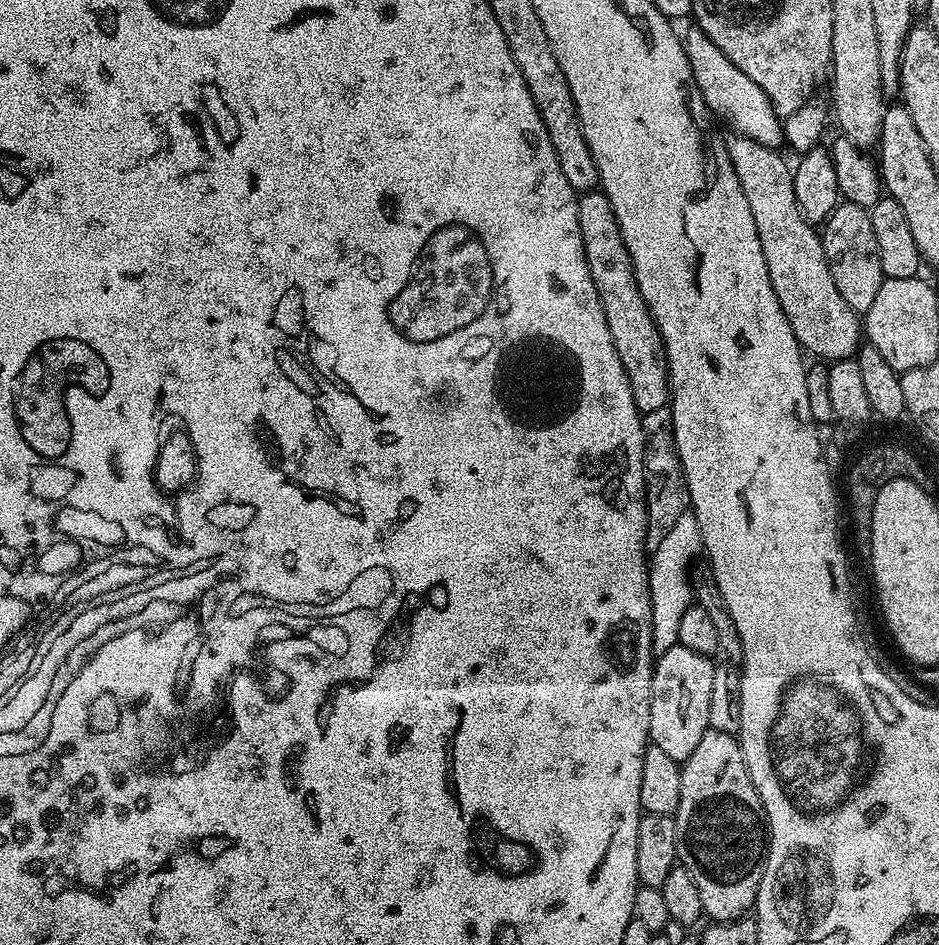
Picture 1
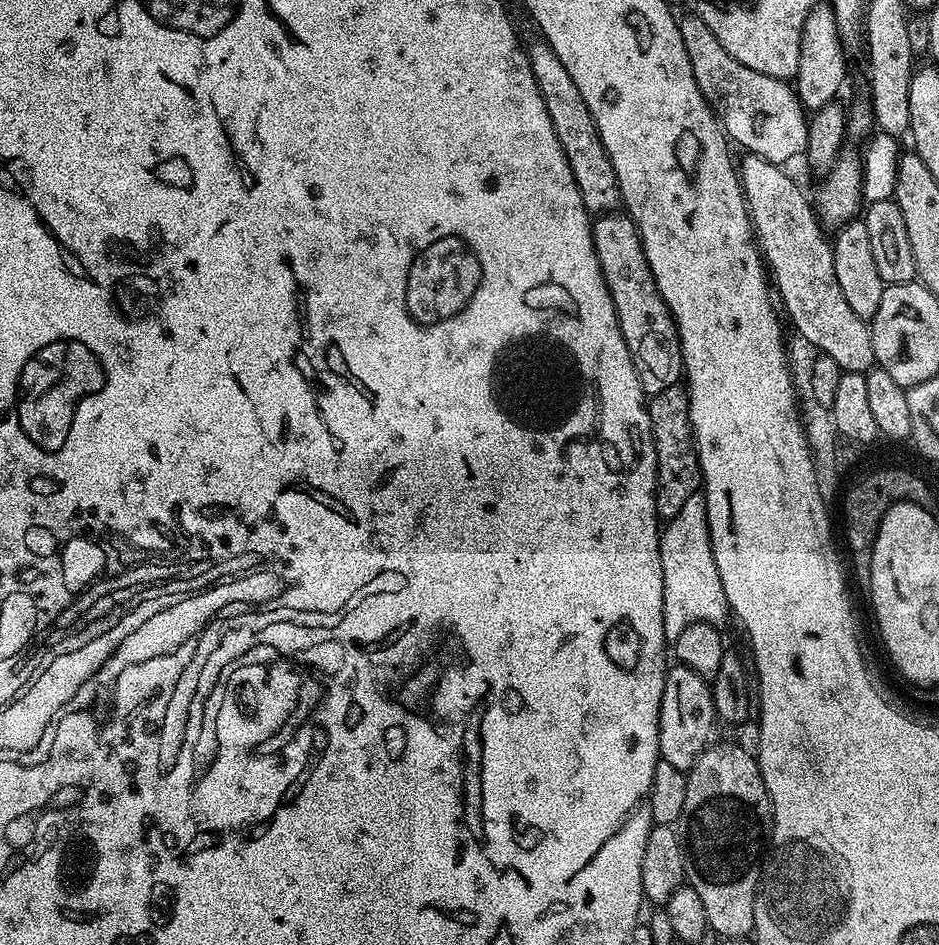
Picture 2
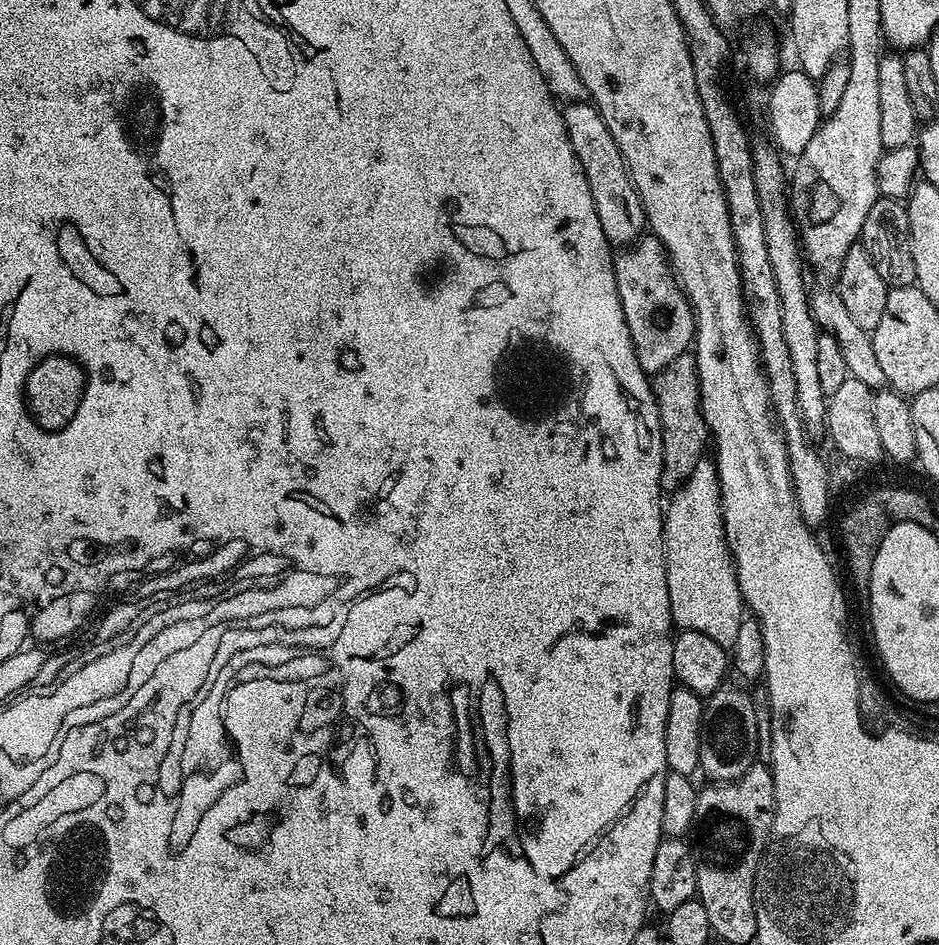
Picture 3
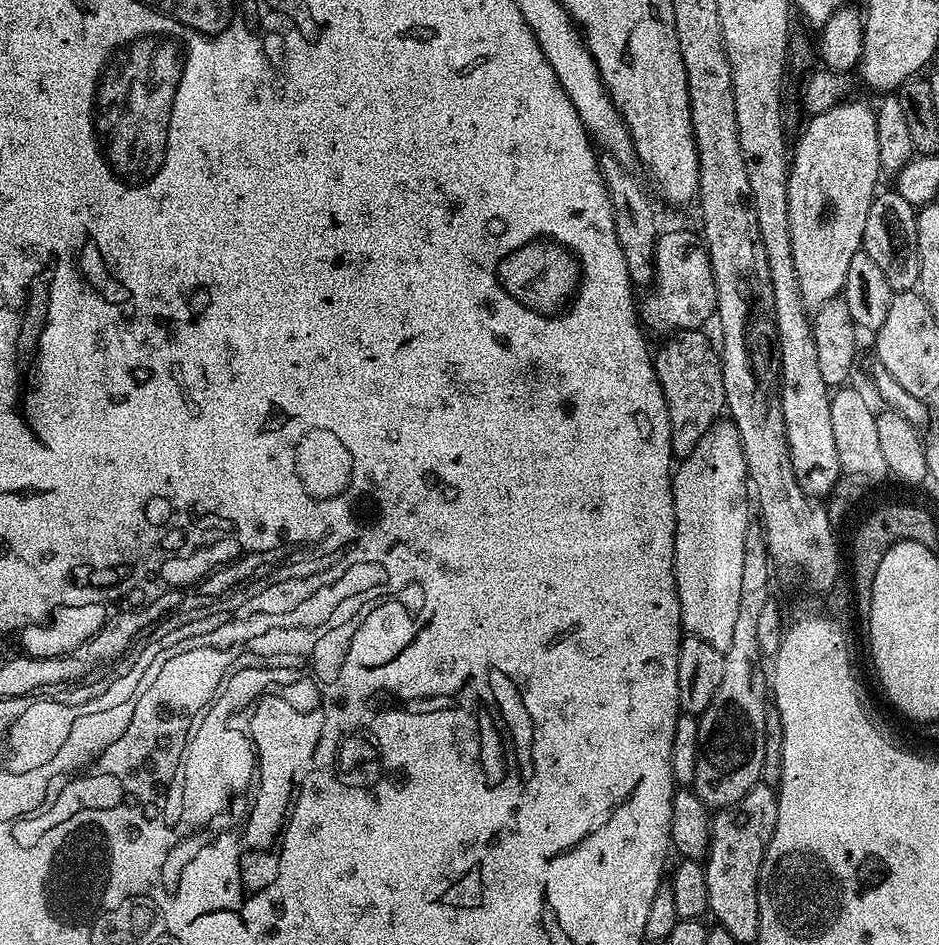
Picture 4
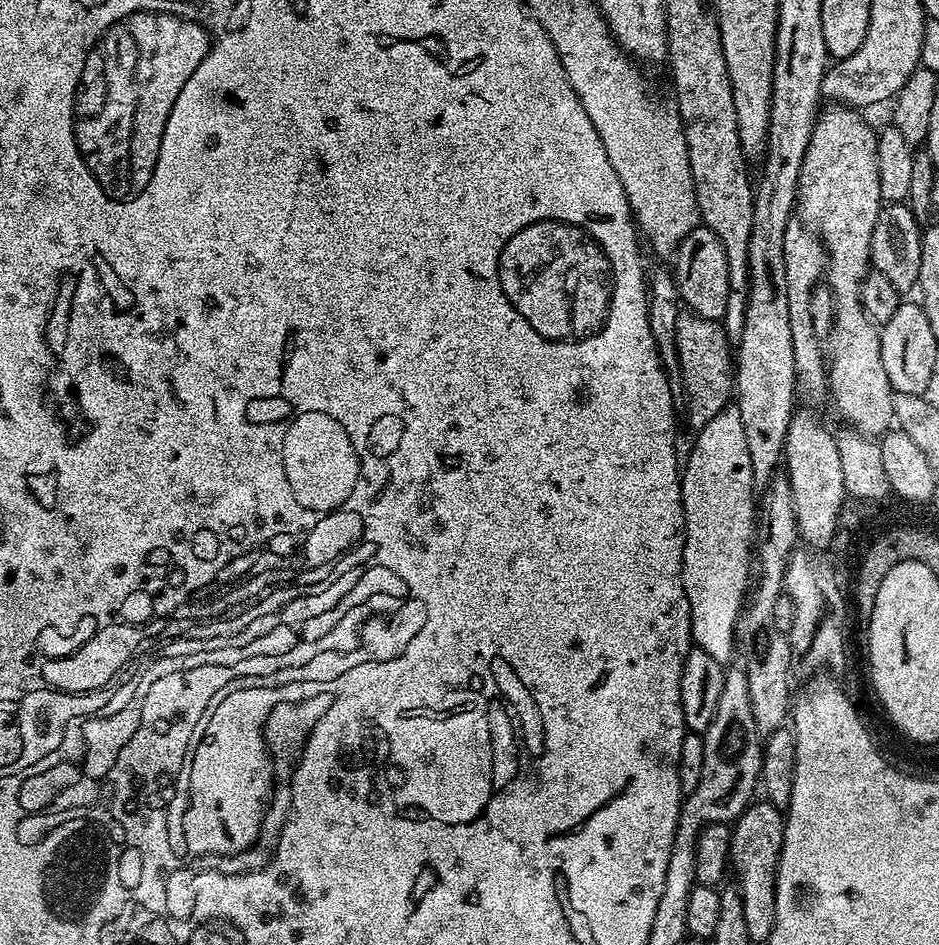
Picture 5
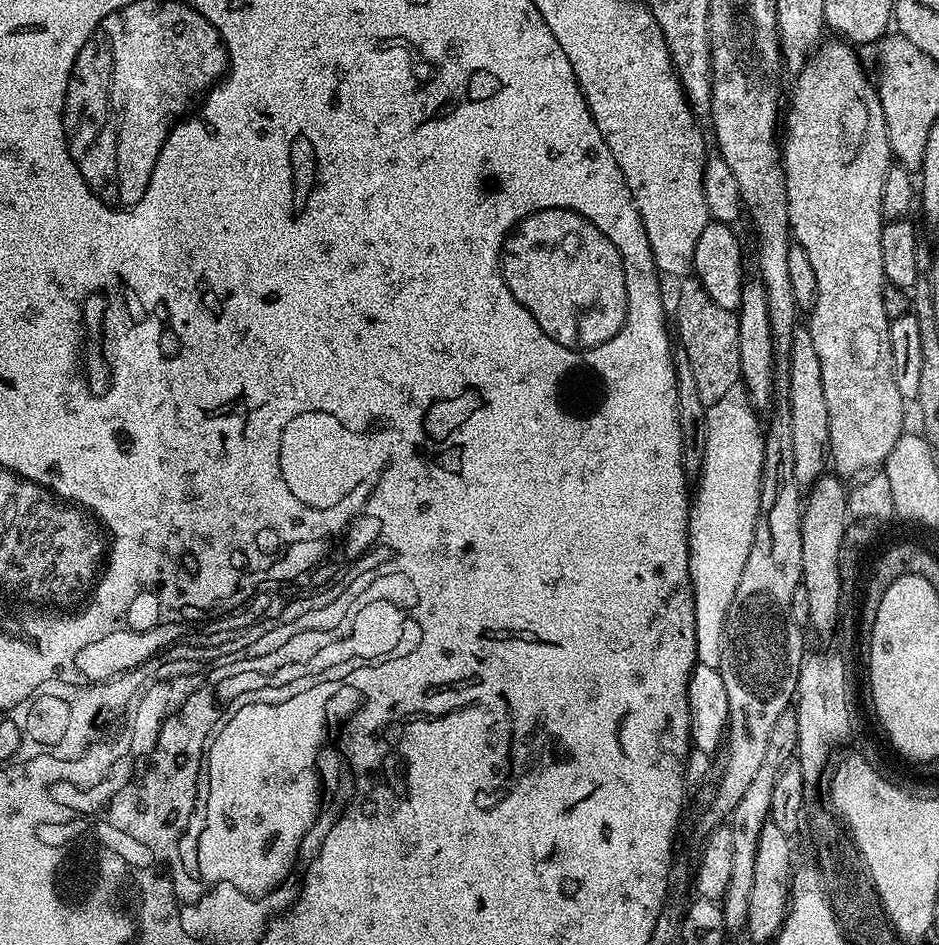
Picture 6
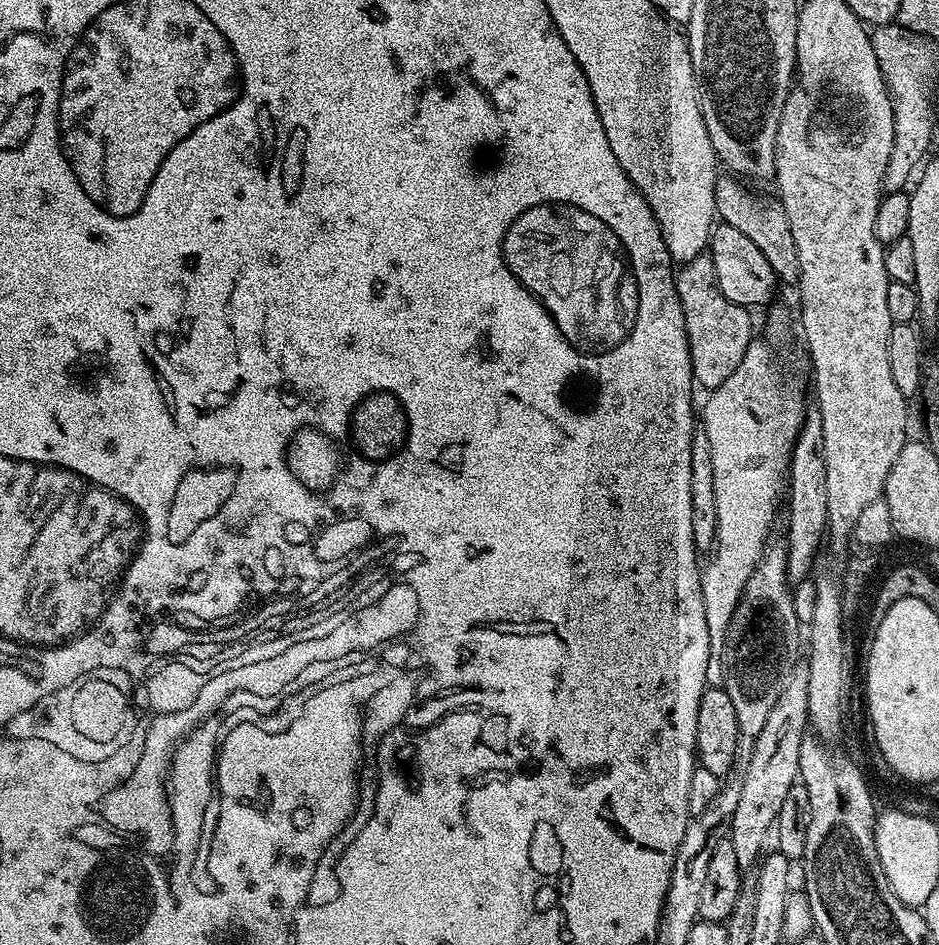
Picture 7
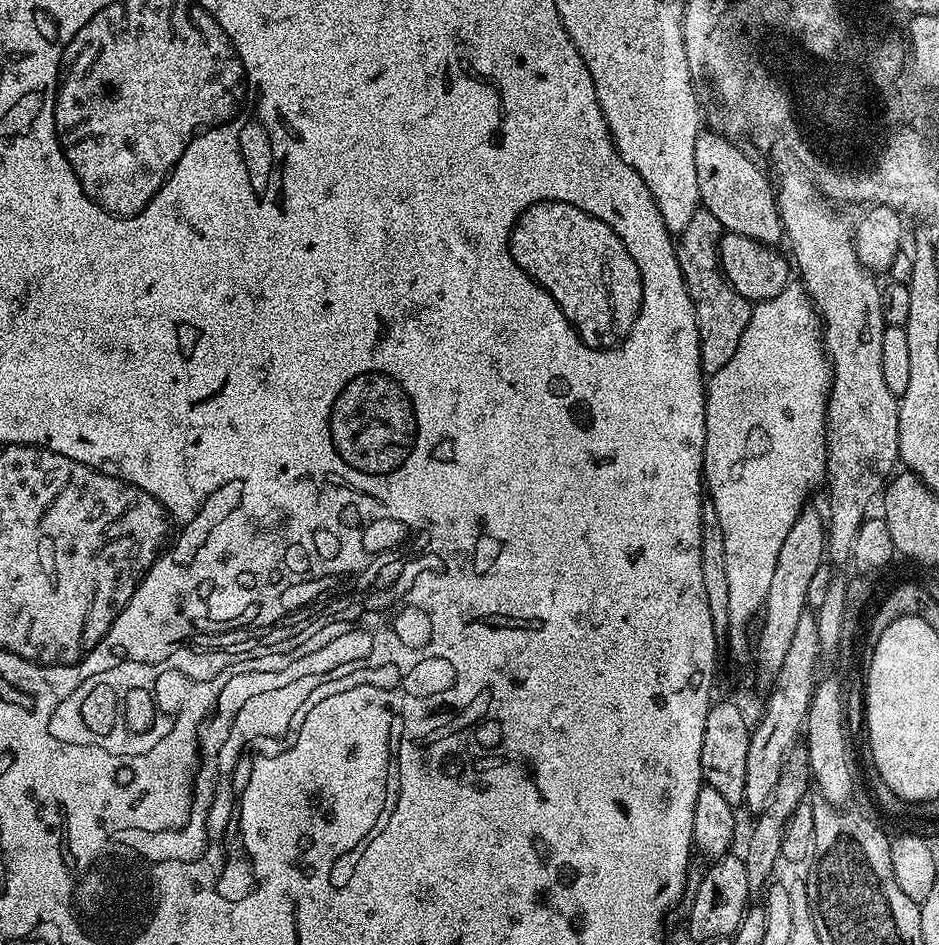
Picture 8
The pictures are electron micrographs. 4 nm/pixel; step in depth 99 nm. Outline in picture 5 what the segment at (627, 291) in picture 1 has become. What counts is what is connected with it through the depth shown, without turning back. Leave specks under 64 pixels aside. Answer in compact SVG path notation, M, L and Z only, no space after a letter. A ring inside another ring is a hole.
M695 228L690 230L690 234L686 234L686 238L682 238L682 242L676 247L675 260L674 279L679 299L702 318L723 321L730 294L730 278L722 242L718 242L716 235L708 228Z

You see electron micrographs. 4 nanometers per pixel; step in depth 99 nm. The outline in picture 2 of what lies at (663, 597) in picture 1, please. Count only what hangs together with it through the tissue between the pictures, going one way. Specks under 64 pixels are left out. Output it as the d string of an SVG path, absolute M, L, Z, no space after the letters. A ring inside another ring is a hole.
M697 494L686 498L682 510L678 510L678 514L674 514L674 518L663 525L660 534L660 553L662 554L662 586L664 587L665 641L675 642L678 634L682 634L682 630L686 630L686 626L694 622L723 625L723 620L729 619L730 609L724 587L718 578L718 566L714 562L703 495Z

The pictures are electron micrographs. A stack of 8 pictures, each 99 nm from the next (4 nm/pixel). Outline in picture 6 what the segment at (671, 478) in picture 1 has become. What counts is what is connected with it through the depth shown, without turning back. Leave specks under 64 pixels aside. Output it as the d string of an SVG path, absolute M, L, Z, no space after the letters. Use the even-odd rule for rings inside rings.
M684 278L679 284L680 293L676 296L674 332L678 337L679 347L686 350L686 358L690 358L690 367L694 369L698 398L702 398L702 402L707 406L718 402L718 398L722 398L731 388L741 383L739 318L736 312L718 306L710 298L710 294L706 294L699 280Z

